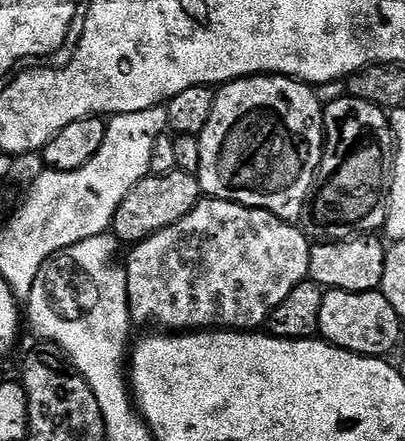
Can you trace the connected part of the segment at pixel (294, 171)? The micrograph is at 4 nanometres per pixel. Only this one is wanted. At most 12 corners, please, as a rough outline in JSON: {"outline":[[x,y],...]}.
{"outline":[[309,84],[216,91],[205,196],[305,218],[324,156]]}

